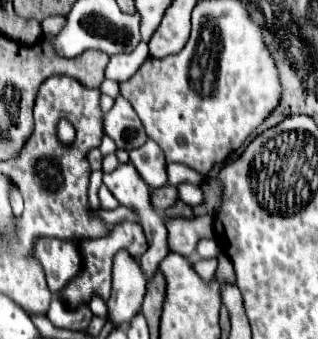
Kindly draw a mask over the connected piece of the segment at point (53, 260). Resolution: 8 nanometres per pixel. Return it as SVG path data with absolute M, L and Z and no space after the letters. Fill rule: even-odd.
M36 238L34 258L42 262L48 286L54 294L58 294L80 272L82 266L76 244L60 238Z

